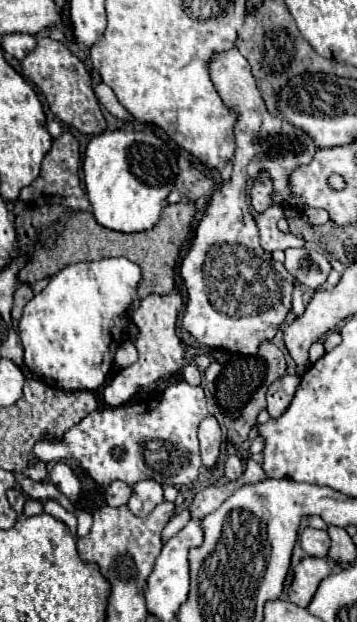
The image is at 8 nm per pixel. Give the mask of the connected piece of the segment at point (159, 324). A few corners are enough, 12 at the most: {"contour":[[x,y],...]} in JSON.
{"contour":[[148,294],[132,312],[138,362],[102,388],[111,407],[184,366],[182,294]]}

